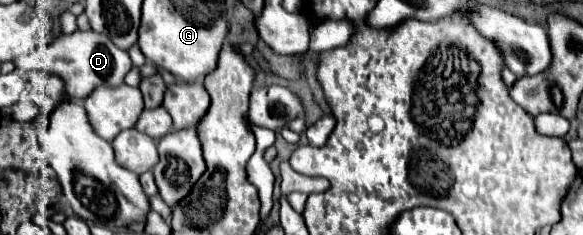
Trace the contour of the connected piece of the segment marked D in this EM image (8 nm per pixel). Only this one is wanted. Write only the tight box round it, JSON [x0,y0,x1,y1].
[43,29,133,99]

